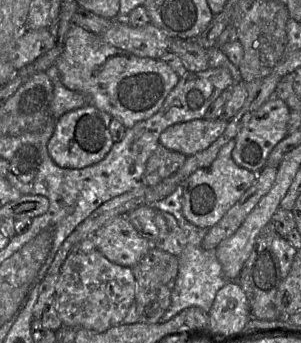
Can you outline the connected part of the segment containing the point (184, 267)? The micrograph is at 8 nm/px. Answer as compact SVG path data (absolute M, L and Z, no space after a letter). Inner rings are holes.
M178 185L176 189L167 197L151 204L155 210L160 210L172 214L187 236L187 243L181 254L178 256L179 272L172 290L171 304L168 310L161 317L159 323L169 321L182 310L192 306L199 307L209 313L217 292L227 282L223 274L221 264L216 257L215 250L205 249L202 246L202 240L205 237L208 229L200 228L190 223L182 213L182 204L182 185Z

